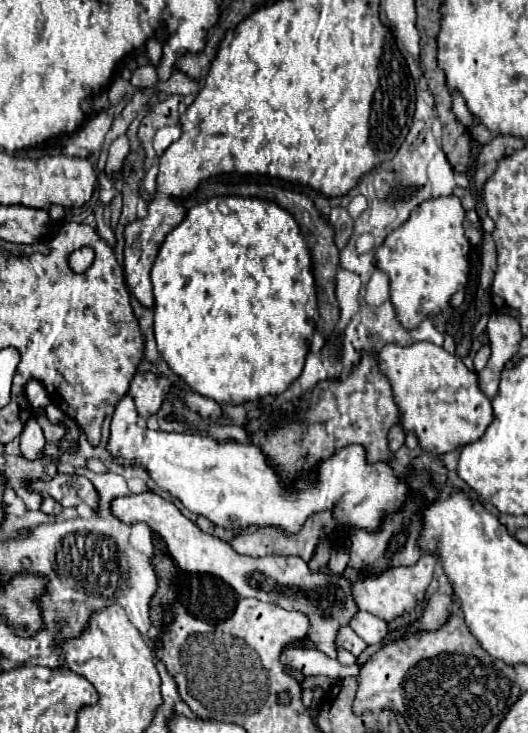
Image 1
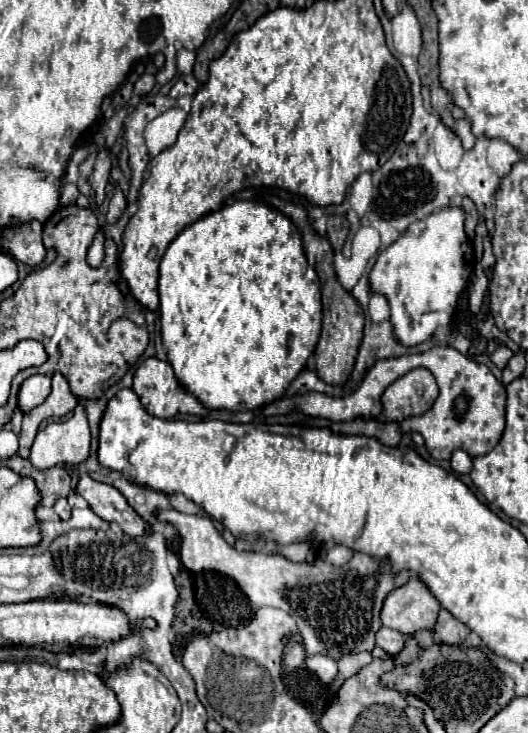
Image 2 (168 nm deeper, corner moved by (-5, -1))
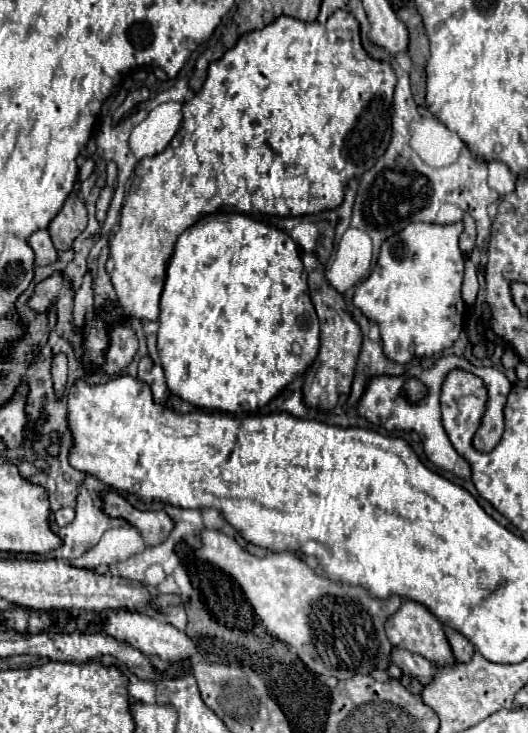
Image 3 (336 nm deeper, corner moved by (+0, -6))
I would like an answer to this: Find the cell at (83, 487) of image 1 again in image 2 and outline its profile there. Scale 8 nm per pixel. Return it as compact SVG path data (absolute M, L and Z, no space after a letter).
M83 474L77 482L75 494L83 496L99 518L115 522L129 536L143 536L149 530L149 524L143 522L137 516L137 512L127 504L127 500L121 496L121 492L109 484L97 482L91 476Z

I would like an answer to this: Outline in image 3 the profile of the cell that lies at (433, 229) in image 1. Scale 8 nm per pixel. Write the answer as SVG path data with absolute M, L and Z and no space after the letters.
M410 223L382 243L370 277L356 285L352 301L380 327L382 349L390 361L406 363L410 351L414 357L432 357L458 339L466 311L460 295L466 265L458 247L462 231L462 223Z

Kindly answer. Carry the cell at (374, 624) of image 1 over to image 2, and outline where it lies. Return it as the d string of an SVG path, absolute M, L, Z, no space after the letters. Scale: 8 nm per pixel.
M379 628L379 634L375 634L377 646L381 646L389 654L399 654L403 650L403 634L391 628Z

